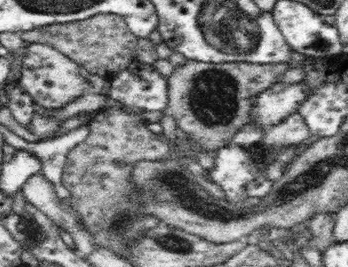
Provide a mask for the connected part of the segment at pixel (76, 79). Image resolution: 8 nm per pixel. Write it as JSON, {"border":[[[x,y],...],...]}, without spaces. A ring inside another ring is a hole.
{"border":[[[43,43],[26,44],[18,84],[32,97],[34,103],[40,104],[47,110],[58,110],[66,107],[82,97],[86,90],[90,91],[88,79],[82,68],[61,51]]]}

